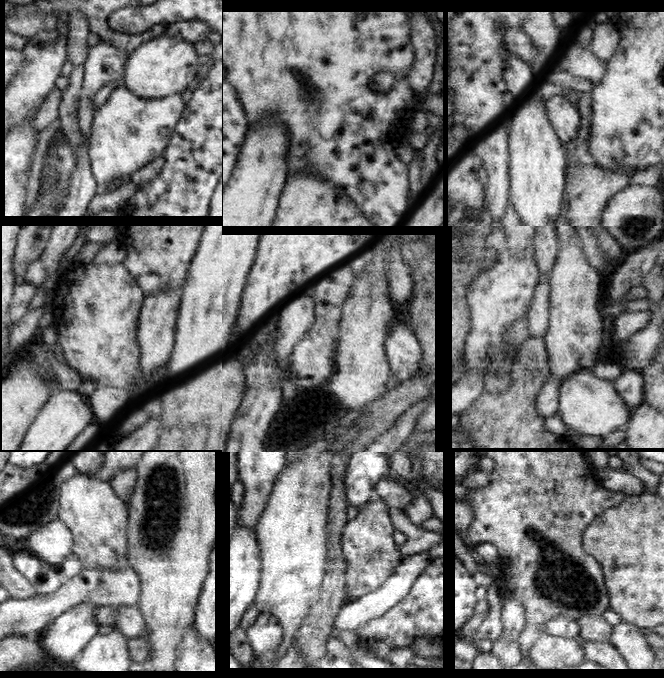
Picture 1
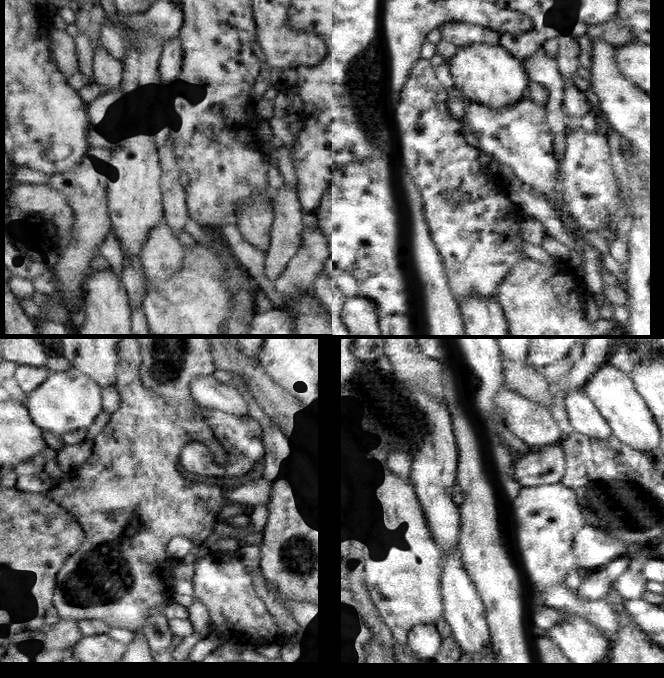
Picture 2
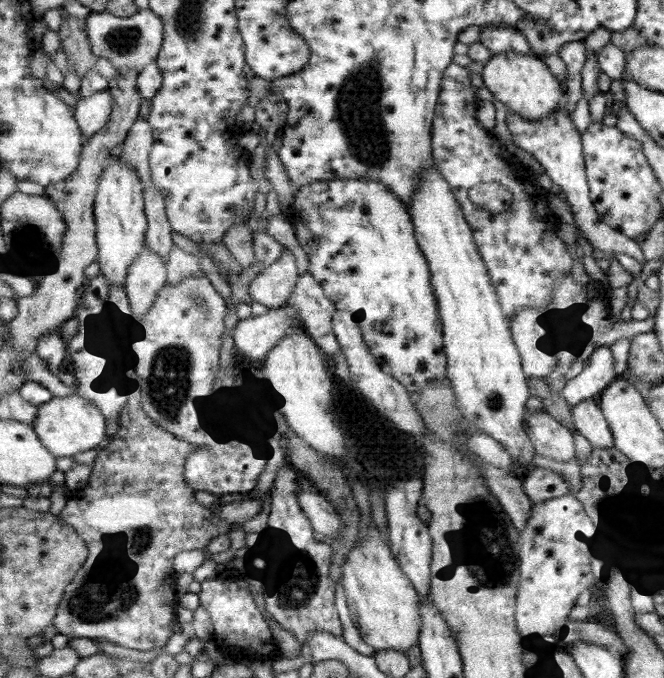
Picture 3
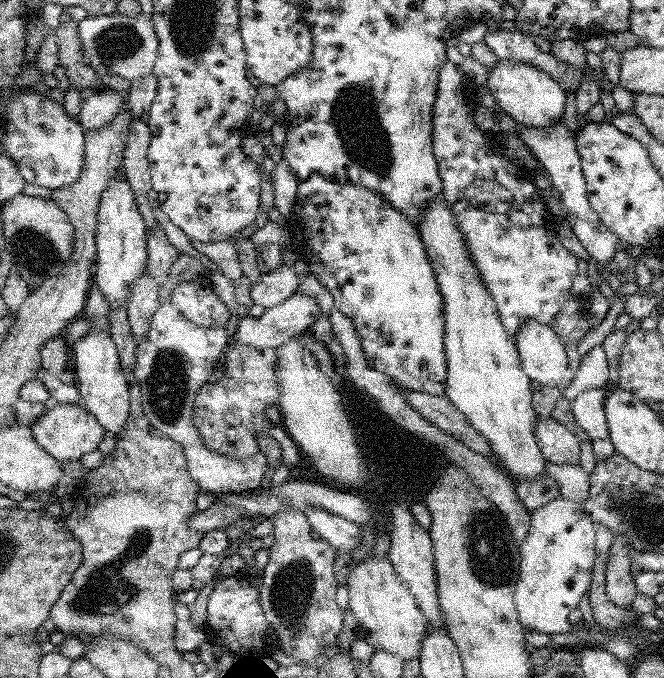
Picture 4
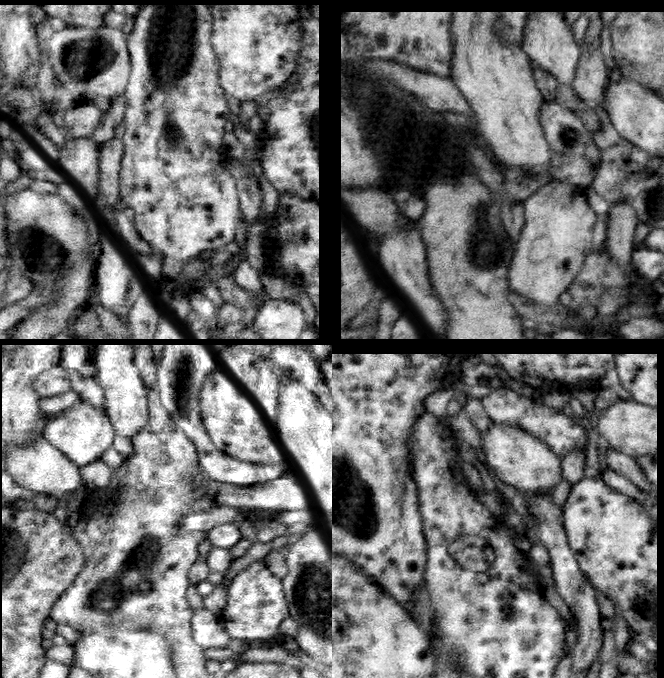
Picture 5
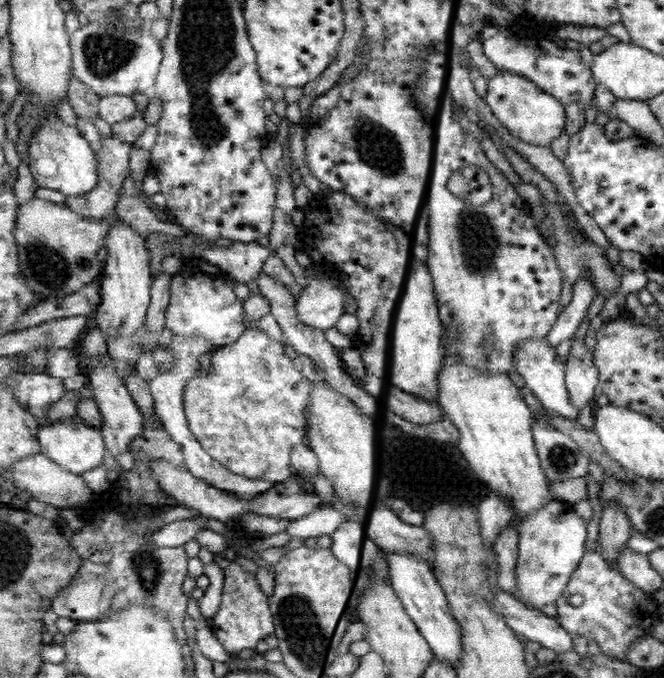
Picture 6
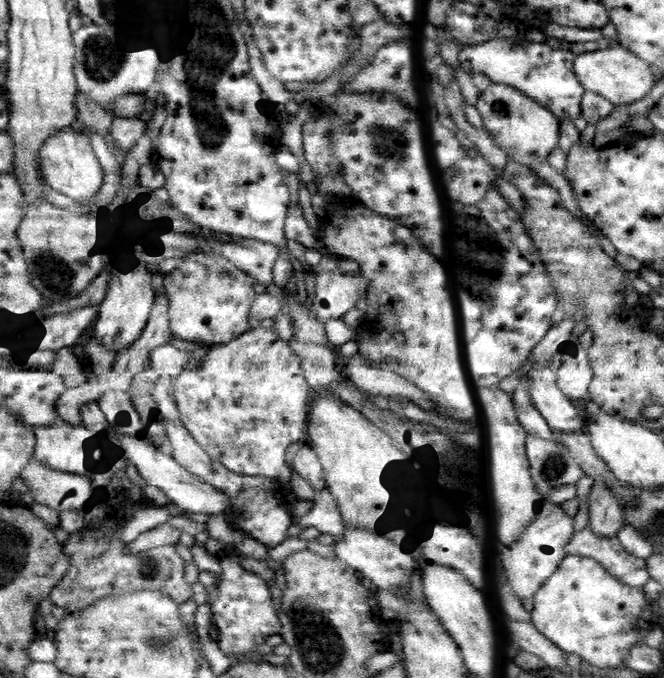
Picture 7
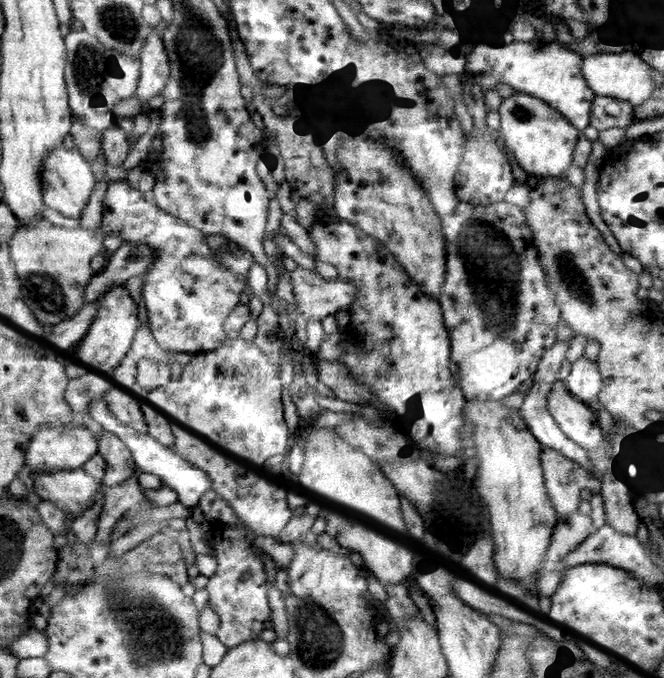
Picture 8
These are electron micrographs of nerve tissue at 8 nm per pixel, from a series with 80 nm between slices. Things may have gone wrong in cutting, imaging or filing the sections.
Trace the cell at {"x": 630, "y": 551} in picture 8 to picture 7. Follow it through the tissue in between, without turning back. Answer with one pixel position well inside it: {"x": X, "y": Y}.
{"x": 629, "y": 570}

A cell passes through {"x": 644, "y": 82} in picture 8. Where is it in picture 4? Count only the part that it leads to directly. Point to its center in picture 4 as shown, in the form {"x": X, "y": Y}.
{"x": 646, "y": 72}

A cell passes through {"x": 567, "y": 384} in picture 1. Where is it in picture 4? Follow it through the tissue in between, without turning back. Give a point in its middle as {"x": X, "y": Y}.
{"x": 69, "y": 432}

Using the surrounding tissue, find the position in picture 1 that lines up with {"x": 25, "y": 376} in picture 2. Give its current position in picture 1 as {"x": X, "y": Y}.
{"x": 633, "y": 383}

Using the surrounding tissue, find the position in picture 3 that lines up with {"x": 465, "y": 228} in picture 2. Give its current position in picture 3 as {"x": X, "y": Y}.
{"x": 506, "y": 228}

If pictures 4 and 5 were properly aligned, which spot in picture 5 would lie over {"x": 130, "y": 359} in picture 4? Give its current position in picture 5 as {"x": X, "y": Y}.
{"x": 148, "y": 352}

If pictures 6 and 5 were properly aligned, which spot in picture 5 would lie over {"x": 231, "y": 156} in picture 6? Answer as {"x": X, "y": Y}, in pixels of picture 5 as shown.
{"x": 196, "y": 169}

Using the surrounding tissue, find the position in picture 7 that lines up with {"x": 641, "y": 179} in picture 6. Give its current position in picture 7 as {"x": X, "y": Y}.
{"x": 638, "y": 183}

